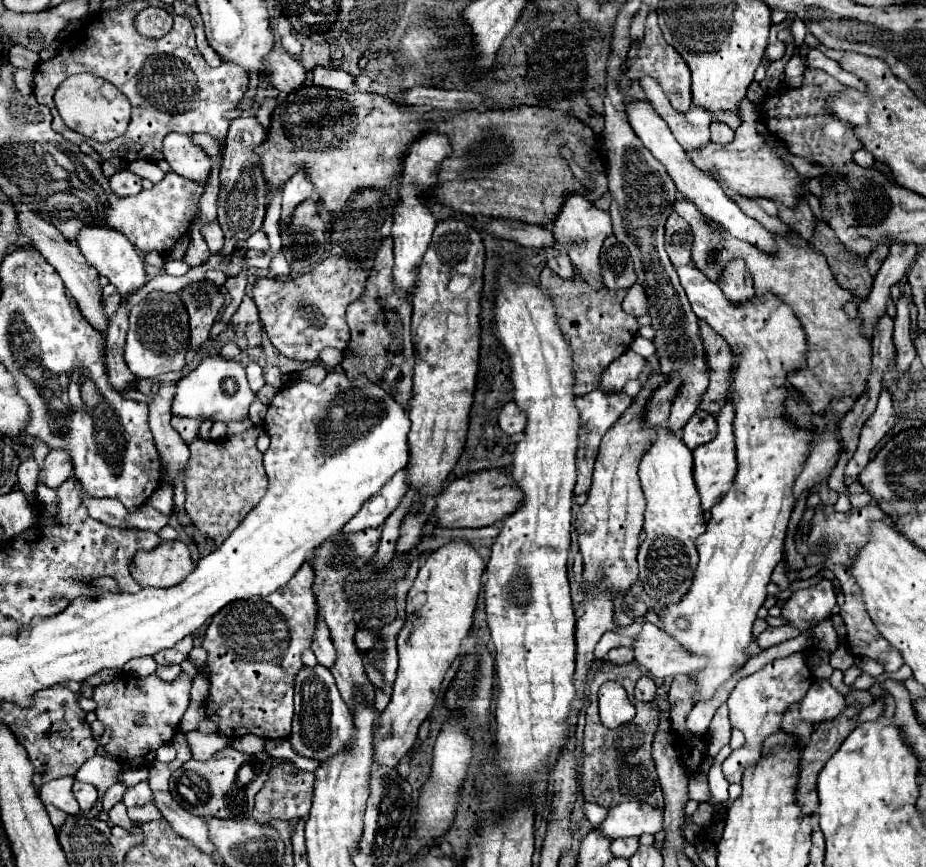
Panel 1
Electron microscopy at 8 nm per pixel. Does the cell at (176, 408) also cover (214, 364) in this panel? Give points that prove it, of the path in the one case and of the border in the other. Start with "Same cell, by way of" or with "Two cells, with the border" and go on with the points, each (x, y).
Same cell, by way of (204, 392)

